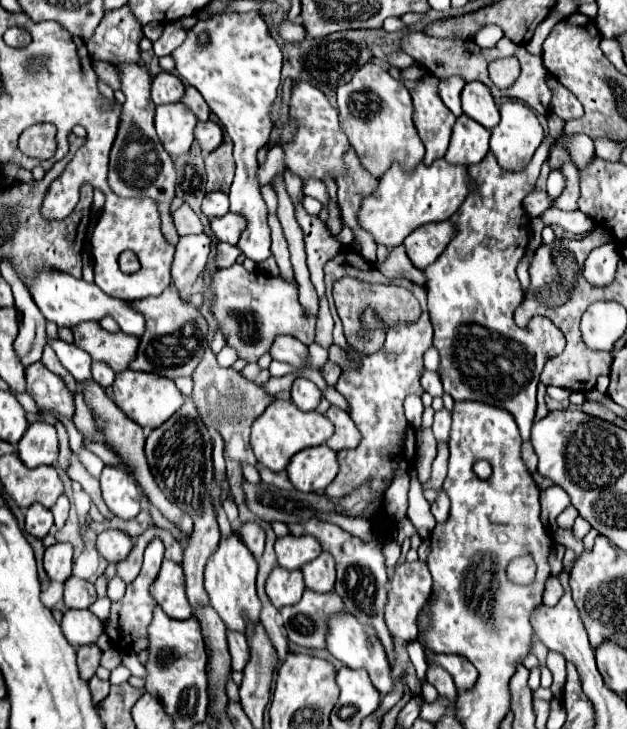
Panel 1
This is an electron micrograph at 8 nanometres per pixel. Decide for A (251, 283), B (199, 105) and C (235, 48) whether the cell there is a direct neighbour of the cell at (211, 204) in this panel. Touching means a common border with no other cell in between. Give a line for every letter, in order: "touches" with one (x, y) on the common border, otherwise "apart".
A: apart
B: apart
C: touches (229, 202)

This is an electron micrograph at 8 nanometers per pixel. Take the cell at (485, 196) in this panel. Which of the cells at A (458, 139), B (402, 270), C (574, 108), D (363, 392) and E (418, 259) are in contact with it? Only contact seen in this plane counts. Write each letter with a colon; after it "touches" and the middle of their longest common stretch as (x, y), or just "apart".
A: touches (479, 161)
B: touches (425, 278)
C: touches (558, 115)
D: touches (429, 315)
E: touches (446, 246)

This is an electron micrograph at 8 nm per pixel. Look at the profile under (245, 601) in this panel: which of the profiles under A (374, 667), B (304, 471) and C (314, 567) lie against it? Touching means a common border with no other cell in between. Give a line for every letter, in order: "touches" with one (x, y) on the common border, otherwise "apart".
A: apart
B: apart
C: apart

